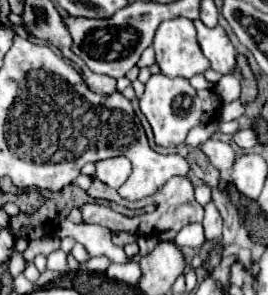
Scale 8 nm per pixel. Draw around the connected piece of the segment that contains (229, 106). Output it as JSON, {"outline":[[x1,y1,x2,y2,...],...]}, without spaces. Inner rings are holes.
{"outline":[[232,101,222,105,222,119,230,121,230,119,238,119,244,115,244,105,240,101]]}

